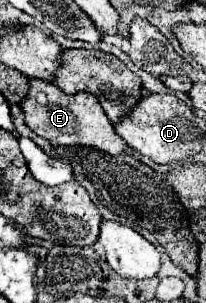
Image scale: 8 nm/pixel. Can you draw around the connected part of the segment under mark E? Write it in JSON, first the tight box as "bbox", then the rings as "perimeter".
{"bbox":[22,80,128,156],"perimeter":[[[30,80],[30,90],[26,100],[22,102],[22,112],[26,116],[26,126],[54,146],[90,146],[110,156],[118,156],[128,150],[126,142],[122,142],[122,138],[116,134],[112,122],[108,120],[94,94],[78,92],[70,96],[50,82]]]}

